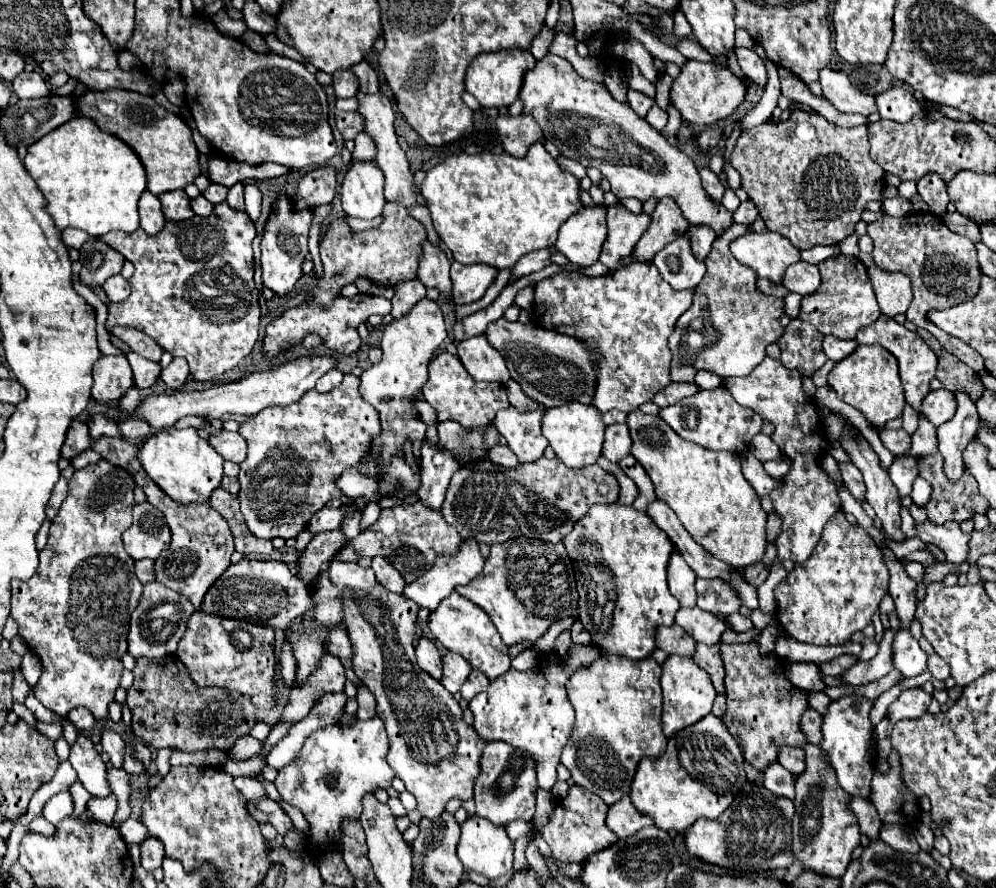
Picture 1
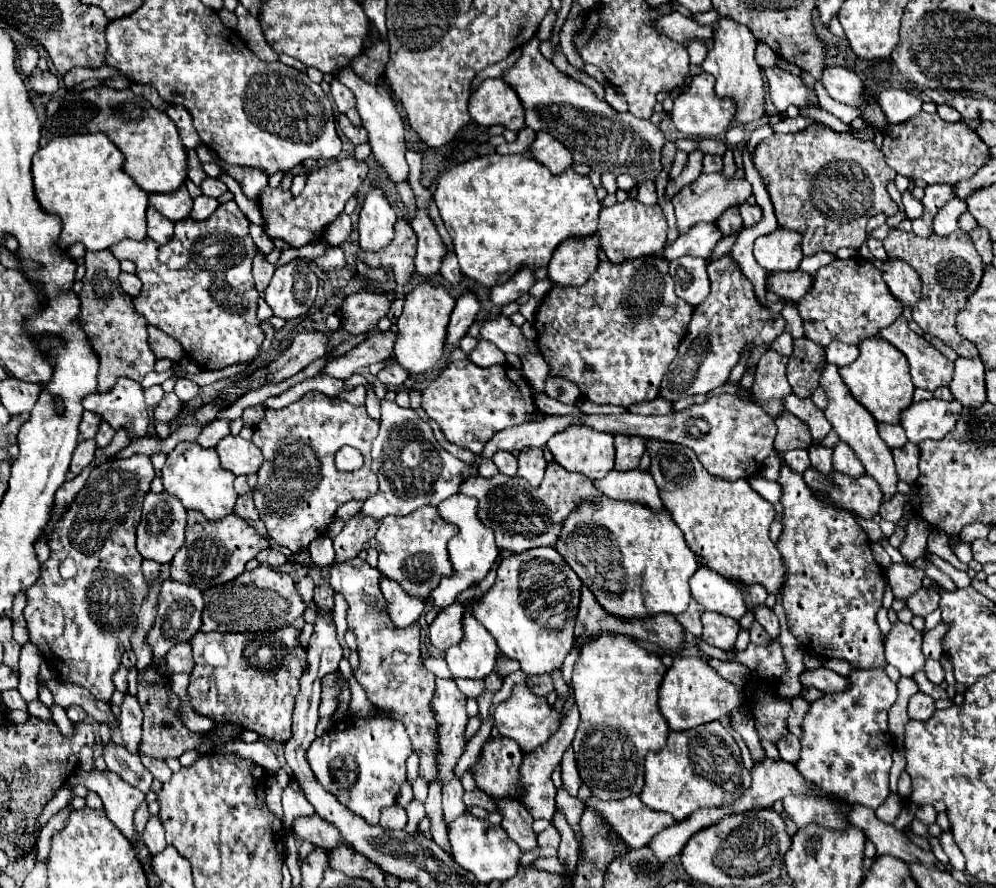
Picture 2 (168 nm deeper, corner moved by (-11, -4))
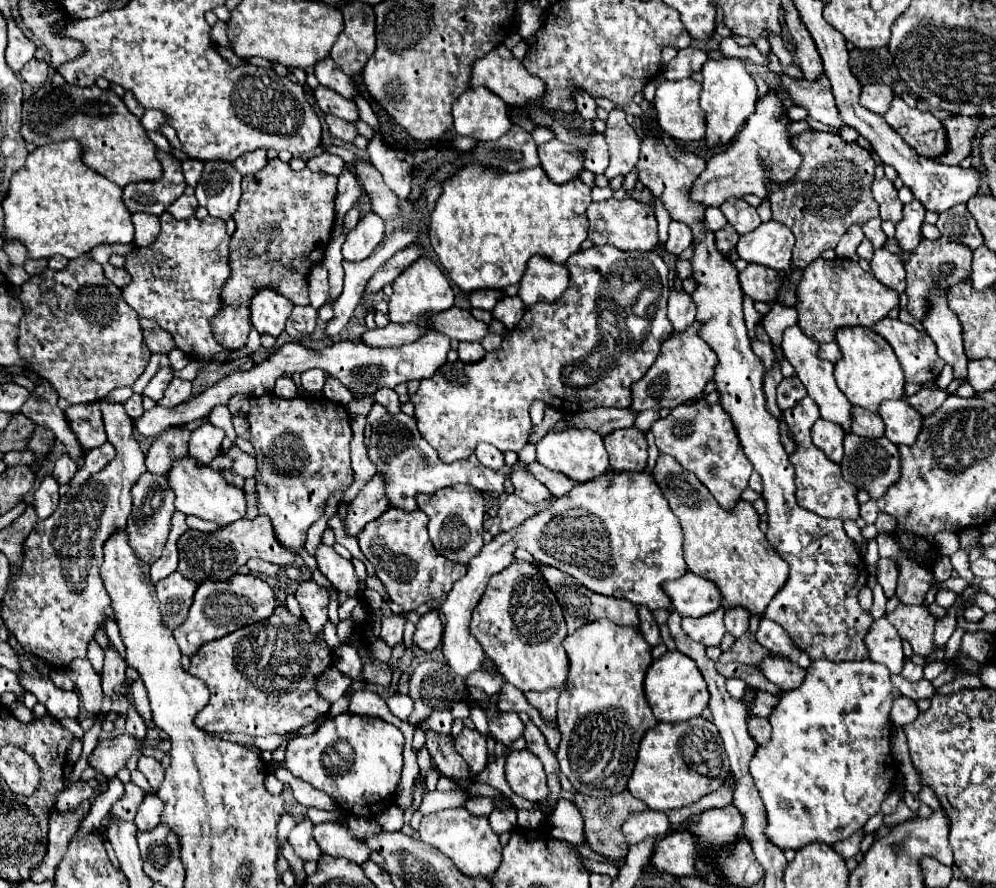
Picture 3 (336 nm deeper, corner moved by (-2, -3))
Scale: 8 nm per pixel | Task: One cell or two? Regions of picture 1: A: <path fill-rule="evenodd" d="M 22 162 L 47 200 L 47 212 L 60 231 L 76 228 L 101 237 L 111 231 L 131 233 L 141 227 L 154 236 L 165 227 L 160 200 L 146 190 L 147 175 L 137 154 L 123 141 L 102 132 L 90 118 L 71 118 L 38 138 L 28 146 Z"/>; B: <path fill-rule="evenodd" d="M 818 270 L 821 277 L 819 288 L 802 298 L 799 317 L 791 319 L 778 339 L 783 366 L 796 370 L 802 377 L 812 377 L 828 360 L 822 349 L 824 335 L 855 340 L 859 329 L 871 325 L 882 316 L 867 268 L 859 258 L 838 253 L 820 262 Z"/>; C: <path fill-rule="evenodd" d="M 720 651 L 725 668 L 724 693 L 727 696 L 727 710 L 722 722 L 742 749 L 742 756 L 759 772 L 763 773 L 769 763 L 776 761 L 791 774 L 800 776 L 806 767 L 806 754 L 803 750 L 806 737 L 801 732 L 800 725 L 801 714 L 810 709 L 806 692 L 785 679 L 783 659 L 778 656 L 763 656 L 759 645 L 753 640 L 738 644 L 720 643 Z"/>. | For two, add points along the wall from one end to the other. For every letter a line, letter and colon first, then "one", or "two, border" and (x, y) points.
A: two, border (145, 189), (137, 203), (140, 226)
B: two, border (797, 318), (807, 321), (820, 333), (824, 334)
C: two, border (802, 747), (784, 745), (778, 751), (776, 761)

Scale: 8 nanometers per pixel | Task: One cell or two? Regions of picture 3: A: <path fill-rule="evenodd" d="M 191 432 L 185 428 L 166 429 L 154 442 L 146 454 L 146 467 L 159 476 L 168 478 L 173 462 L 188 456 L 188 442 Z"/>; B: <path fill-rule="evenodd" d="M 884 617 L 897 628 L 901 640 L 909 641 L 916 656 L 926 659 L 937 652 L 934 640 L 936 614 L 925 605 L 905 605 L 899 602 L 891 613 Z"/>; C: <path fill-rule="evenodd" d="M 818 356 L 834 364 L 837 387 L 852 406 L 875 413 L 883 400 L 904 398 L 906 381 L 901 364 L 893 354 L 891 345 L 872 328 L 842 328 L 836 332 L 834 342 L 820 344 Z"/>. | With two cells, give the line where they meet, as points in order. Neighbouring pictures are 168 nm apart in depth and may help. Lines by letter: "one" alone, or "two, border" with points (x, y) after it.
A: one
B: one
C: two, border (833, 342), (838, 346), (841, 354), (841, 357), (833, 363)

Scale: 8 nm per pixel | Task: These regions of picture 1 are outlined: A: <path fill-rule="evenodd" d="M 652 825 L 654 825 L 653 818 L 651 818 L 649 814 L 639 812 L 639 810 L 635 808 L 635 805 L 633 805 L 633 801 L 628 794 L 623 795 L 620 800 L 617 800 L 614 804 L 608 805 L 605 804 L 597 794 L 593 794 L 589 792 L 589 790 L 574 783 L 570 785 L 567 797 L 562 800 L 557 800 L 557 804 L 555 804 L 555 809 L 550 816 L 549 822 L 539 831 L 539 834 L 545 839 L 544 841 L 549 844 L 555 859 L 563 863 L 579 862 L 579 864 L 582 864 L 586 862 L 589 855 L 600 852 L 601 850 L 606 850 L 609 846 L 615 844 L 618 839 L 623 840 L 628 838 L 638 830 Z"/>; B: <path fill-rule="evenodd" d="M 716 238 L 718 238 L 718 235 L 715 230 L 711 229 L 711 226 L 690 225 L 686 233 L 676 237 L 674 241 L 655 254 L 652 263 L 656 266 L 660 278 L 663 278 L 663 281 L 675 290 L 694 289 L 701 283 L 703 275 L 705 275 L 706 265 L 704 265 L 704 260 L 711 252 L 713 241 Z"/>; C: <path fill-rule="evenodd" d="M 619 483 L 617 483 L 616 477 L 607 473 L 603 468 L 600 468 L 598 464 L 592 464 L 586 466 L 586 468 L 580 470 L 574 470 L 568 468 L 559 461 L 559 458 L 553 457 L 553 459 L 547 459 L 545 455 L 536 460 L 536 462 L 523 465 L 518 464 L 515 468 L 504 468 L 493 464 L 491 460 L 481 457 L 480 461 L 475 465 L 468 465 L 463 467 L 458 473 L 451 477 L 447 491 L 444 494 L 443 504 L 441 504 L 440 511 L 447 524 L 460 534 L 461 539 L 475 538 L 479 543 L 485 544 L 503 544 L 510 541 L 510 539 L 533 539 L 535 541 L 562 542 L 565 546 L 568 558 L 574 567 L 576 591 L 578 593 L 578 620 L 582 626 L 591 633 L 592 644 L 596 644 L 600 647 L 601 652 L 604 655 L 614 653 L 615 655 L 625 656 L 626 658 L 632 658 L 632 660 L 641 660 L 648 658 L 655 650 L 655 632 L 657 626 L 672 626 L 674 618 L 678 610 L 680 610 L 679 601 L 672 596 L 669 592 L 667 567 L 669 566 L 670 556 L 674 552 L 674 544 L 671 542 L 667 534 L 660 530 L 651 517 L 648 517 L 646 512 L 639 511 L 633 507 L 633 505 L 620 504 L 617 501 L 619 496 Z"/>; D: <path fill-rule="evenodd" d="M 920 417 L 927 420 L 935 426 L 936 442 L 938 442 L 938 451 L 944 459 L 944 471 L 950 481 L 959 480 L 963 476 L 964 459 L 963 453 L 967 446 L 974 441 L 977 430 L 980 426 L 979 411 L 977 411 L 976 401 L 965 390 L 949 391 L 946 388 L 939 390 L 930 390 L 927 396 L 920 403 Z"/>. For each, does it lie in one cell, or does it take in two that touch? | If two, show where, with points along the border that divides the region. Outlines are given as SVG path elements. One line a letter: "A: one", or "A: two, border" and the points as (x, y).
A: two, border (608, 805), (604, 821), (617, 839)
B: two, border (686, 233), (690, 251), (703, 261)
C: two, border (616, 501), (593, 503), (562, 538), (562, 541)
D: two, border (952, 391), (951, 394), (955, 403), (954, 414), (945, 423), (935, 428)

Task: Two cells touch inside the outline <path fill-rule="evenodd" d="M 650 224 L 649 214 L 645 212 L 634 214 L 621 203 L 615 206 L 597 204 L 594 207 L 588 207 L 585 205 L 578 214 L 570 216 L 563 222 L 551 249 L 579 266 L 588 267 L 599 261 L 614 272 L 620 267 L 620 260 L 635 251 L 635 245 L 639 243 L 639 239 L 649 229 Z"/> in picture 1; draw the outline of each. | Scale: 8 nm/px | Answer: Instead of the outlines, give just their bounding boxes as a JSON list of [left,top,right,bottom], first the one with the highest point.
[[598,203,651,272],[553,205,607,267]]

